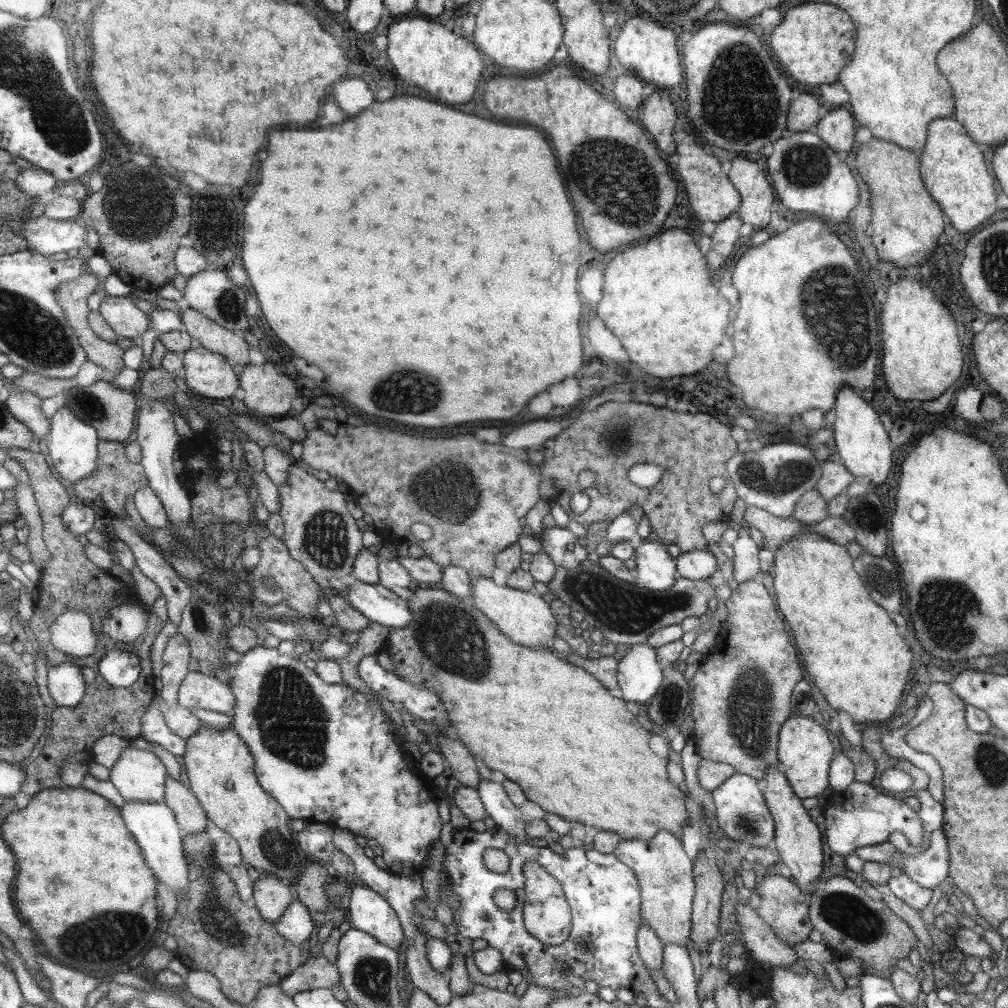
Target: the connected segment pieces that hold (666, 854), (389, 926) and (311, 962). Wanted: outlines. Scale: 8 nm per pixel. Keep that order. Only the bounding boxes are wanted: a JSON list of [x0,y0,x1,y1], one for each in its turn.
[[613,830,695,945],[346,879,404,951],[279,954,340,997]]

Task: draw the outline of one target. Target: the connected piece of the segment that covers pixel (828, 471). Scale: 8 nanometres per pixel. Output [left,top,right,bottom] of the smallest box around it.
[815,461,858,502]

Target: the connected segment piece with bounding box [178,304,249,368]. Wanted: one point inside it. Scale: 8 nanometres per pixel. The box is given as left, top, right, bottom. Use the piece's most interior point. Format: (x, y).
(212, 336)

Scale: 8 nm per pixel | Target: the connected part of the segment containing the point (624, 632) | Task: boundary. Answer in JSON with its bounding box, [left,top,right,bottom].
[548,558,716,646]

